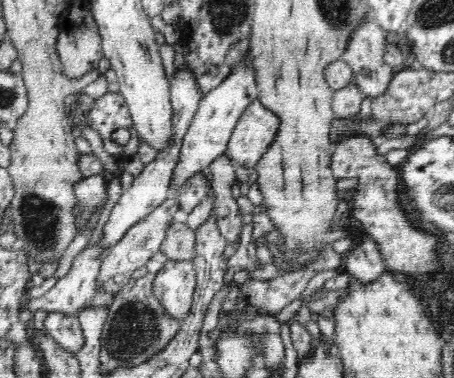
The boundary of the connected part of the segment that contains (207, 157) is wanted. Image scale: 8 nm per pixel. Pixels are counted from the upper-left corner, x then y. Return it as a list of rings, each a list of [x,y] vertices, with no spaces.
[[[248,52],[241,63],[232,66],[232,73],[218,87],[201,98],[191,125],[183,135],[180,156],[170,181],[170,191],[177,192],[193,175],[210,167],[210,163],[226,151],[241,114],[252,101],[259,98],[255,71],[250,66],[250,59]]]

